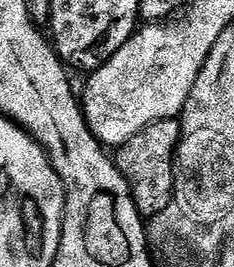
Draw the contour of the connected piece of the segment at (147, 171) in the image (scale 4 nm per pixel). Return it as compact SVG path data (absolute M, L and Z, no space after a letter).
M177 119L157 121L117 149L116 163L118 169L130 181L135 201L143 202L142 200L146 200L144 212L147 217L155 216L157 212L164 210L164 206L168 206L168 202L172 202L174 157L182 134L183 131Z

